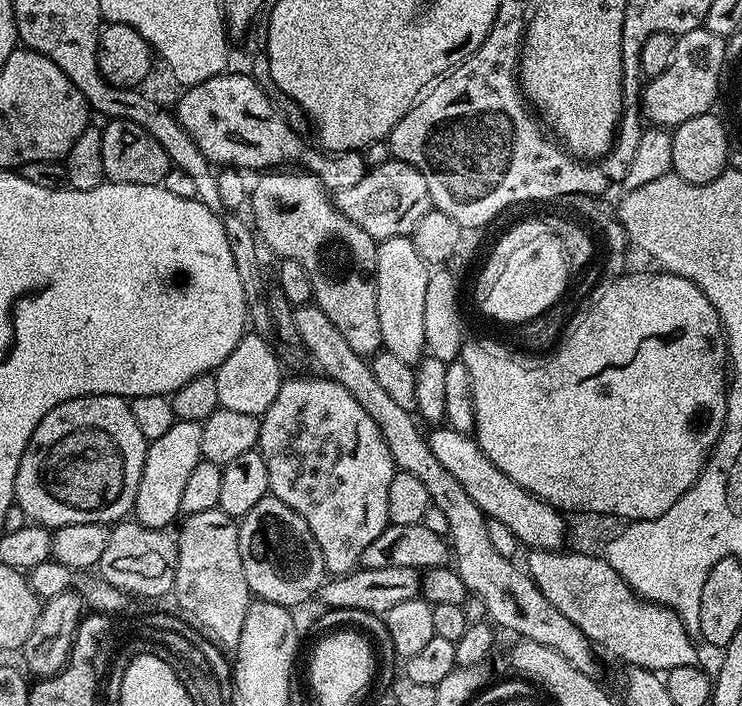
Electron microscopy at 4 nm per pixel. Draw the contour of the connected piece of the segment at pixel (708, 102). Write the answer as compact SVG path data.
M706 26L676 37L676 60L642 88L642 115L649 125L674 130L690 118L713 111L712 103L720 92L720 71L724 68L724 44L725 37L714 34Z

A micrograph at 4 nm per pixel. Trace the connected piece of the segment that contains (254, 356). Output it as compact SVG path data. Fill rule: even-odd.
M245 333L238 346L215 371L221 407L259 417L269 408L271 402L274 402L283 384L284 374L273 350L265 340L267 339L261 333Z

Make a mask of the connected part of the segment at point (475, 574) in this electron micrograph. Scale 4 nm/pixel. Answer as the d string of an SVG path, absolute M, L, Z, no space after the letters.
M309 302L295 309L294 326L298 326L300 344L308 347L309 354L321 368L317 369L327 379L337 380L346 386L346 390L354 394L358 406L362 406L362 410L374 418L397 469L412 472L414 478L419 478L426 486L426 494L430 494L432 506L443 511L449 527L446 536L450 541L450 552L454 560L456 556L454 569L461 576L467 591L471 595L478 595L485 602L487 619L497 629L517 632L517 637L542 642L542 646L550 646L550 650L558 650L558 654L562 654L570 666L578 666L578 670L589 674L595 673L597 653L592 641L584 637L582 630L578 630L578 626L574 626L574 622L570 622L570 618L566 618L558 606L548 601L546 594L538 590L536 583L521 565L519 568L516 562L496 553L490 542L490 533L486 531L488 517L482 510L478 510L478 506L474 506L470 494L462 490L461 484L450 474L450 470L446 470L442 462L434 458L425 433L420 433L421 425L417 417L409 409L398 406L398 402L394 402L394 398L382 390L371 363L350 350L346 338L342 338L342 330L338 330L338 326L334 326L334 322L330 322L330 318L326 318L324 311L317 308L315 303Z

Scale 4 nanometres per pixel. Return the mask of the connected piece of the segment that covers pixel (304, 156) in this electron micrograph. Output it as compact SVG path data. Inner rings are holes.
M225 71L223 74L210 78L201 84L191 85L180 96L180 101L174 107L176 121L194 138L198 150L202 150L205 158L216 166L231 166L236 170L249 170L248 168L260 168L259 170L276 170L281 166L292 166L295 160L301 160L303 167L312 175L317 176L324 183L329 193L335 194L347 190L349 186L358 186L362 178L367 174L369 165L365 157L359 151L333 152L331 154L313 146L304 152L304 140L297 129L288 125L287 120L280 115L266 98L266 94L258 87L251 75L240 72Z

